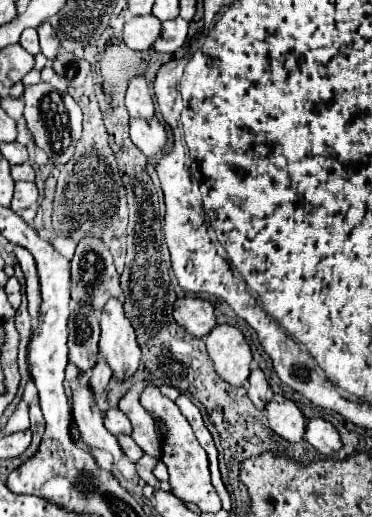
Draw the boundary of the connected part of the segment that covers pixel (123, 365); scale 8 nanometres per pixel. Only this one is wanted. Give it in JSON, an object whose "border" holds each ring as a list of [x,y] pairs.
{"border":[[[108,300],[100,316],[100,328],[100,352],[110,364],[114,378],[124,382],[140,364],[140,346],[120,300]]]}

